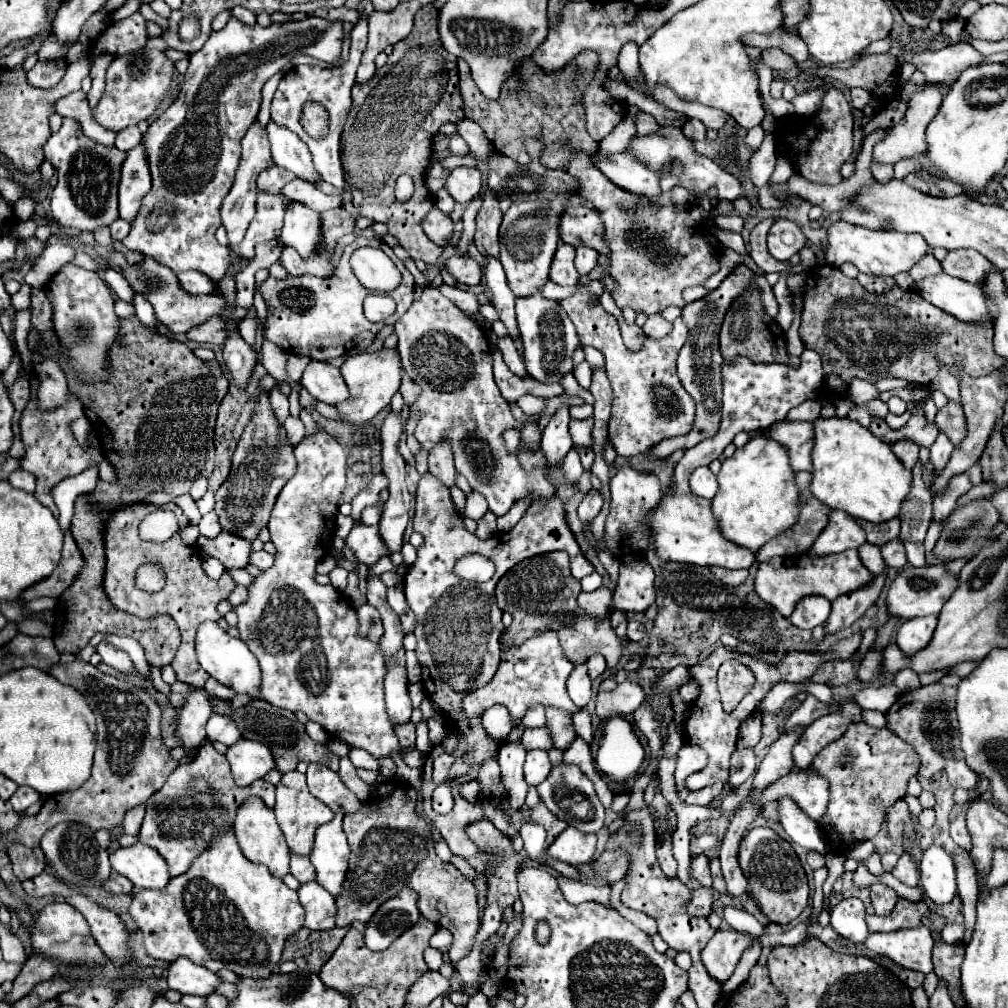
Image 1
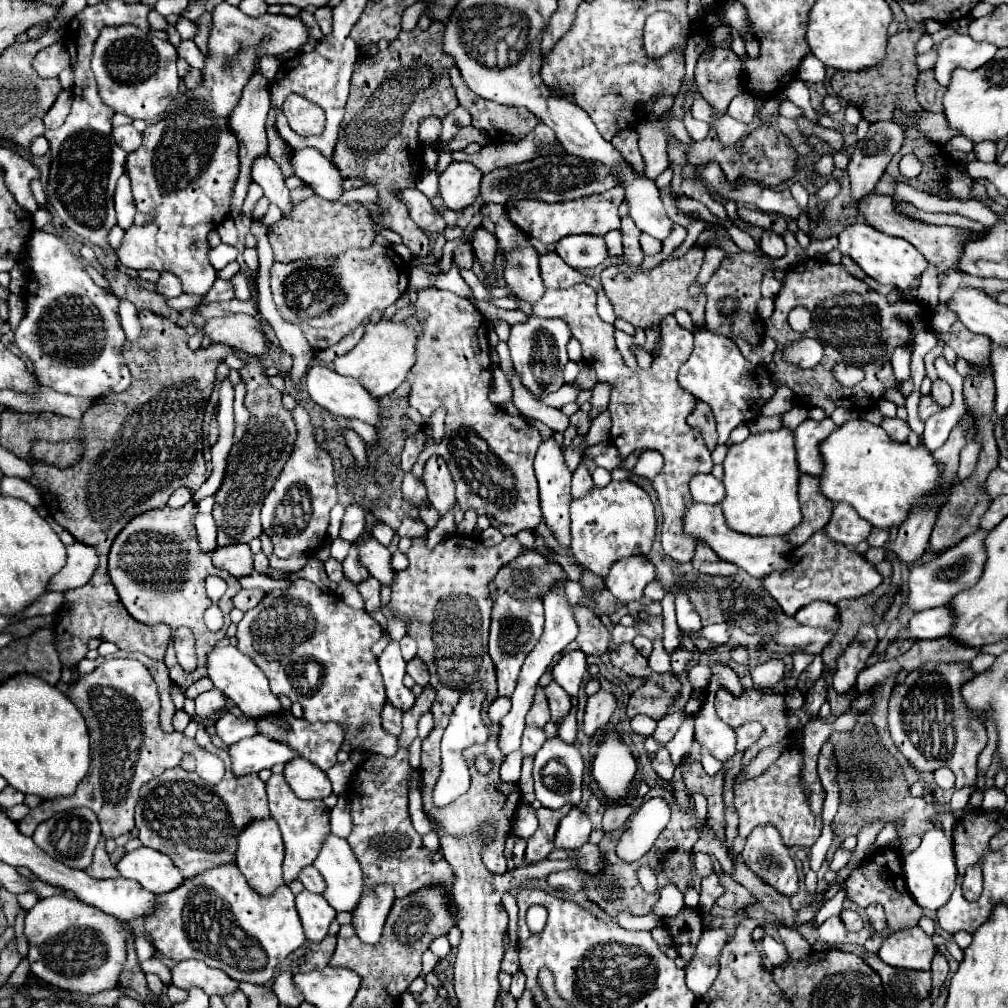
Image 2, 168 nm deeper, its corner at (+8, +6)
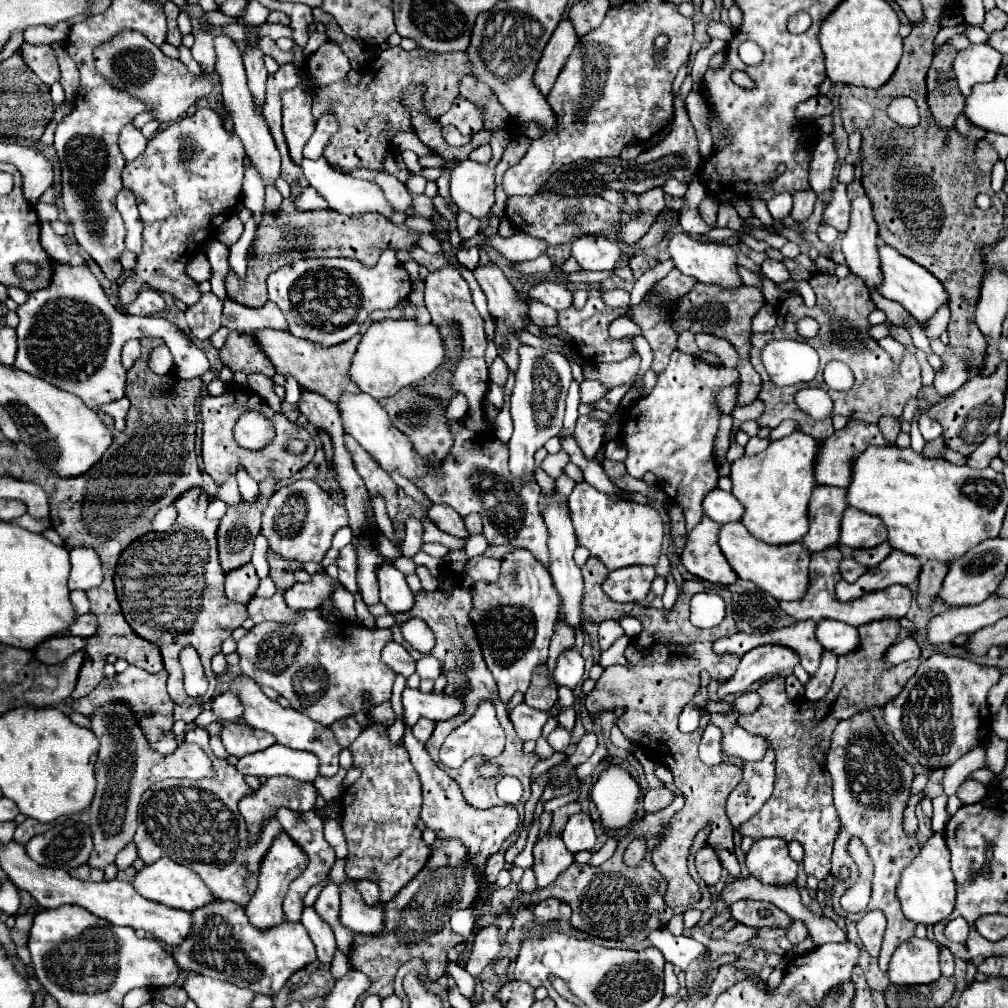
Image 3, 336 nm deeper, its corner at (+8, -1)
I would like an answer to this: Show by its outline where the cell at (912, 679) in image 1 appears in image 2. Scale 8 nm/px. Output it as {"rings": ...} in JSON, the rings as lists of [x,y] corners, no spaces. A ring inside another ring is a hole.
{"rings":[[[936,607],[914,613],[914,617],[908,621],[906,631],[914,641],[944,637],[950,631],[950,609]]]}

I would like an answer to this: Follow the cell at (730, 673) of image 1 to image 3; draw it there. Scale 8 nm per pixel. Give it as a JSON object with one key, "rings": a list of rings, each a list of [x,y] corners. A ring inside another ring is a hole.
{"rings":[[[880,620],[874,624],[866,624],[866,628],[858,628],[860,636],[862,636],[862,648],[858,652],[852,652],[852,656],[840,656],[838,658],[838,672],[836,678],[828,690],[828,694],[818,700],[818,702],[810,702],[804,698],[788,698],[786,694],[786,676],[778,674],[766,682],[762,682],[762,686],[758,688],[758,694],[762,699],[762,704],[757,708],[754,714],[746,714],[744,718],[738,718],[736,724],[742,726],[746,732],[754,734],[754,736],[764,736],[770,746],[776,752],[776,782],[774,782],[774,792],[770,796],[770,800],[760,808],[758,814],[754,814],[740,830],[742,836],[752,836],[756,840],[766,838],[766,836],[776,836],[782,840],[798,840],[804,848],[804,870],[806,874],[812,874],[818,878],[818,882],[822,882],[828,874],[830,874],[830,854],[832,854],[832,844],[842,828],[838,812],[834,808],[832,802],[832,780],[830,774],[826,772],[826,752],[830,748],[830,736],[836,728],[836,724],[840,720],[850,718],[852,714],[868,708],[868,706],[884,706],[888,704],[892,698],[896,698],[904,684],[914,676],[920,660],[908,660],[896,666],[888,666],[884,662],[884,656],[888,652],[888,648],[896,642],[896,636],[900,632],[900,624],[896,620]]]}

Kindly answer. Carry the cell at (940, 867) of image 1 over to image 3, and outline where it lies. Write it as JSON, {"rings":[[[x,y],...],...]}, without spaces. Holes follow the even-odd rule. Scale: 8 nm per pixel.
{"rings":[[[942,832],[930,836],[930,840],[922,846],[918,856],[902,870],[896,894],[902,904],[904,916],[916,924],[934,926],[936,922],[952,914],[954,898],[956,898],[956,884],[950,870],[950,852],[946,848],[946,840]]]}

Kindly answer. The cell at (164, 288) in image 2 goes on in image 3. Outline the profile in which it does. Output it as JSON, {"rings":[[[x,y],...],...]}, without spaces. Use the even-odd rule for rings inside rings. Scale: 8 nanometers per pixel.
{"rings":[[[154,290],[140,292],[136,302],[132,302],[128,306],[128,312],[136,314],[136,316],[152,316],[152,314],[158,314],[162,310],[164,310],[164,298],[160,292],[154,292]]]}

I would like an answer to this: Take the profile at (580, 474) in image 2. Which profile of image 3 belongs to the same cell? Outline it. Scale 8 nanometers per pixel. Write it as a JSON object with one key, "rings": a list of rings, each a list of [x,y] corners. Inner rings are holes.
{"rings":[[[580,416],[578,418],[576,430],[574,430],[574,438],[576,438],[576,442],[582,448],[586,458],[594,460],[596,452],[602,448],[604,432],[606,432],[606,422],[594,420],[594,418],[588,418],[588,416]]]}

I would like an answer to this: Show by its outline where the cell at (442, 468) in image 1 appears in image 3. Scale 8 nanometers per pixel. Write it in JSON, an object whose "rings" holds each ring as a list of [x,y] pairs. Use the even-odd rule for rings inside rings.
{"rings":[[[432,504],[432,508],[428,510],[428,518],[446,534],[452,534],[452,536],[464,538],[464,540],[470,536],[470,532],[464,526],[464,520],[450,506]]]}

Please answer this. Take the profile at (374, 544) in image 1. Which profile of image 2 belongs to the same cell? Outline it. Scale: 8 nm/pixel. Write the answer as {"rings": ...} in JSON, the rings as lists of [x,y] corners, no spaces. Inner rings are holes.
{"rings":[[[374,537],[356,541],[356,547],[360,551],[360,563],[370,571],[370,575],[376,577],[382,585],[392,585],[394,571],[390,567],[390,551]]]}

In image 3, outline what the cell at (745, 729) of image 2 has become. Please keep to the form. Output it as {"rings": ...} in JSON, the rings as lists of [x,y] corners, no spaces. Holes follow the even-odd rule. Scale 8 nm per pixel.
{"rings":[[[768,748],[762,762],[744,764],[744,778],[736,786],[736,790],[728,796],[726,812],[734,832],[740,832],[742,824],[762,808],[762,804],[770,798],[772,786],[774,786],[774,750]]]}

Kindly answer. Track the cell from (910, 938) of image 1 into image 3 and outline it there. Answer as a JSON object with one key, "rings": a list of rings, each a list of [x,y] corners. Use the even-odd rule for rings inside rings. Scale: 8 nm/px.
{"rings":[[[914,936],[906,944],[900,944],[890,960],[888,976],[896,986],[918,986],[938,980],[942,974],[936,942]]]}

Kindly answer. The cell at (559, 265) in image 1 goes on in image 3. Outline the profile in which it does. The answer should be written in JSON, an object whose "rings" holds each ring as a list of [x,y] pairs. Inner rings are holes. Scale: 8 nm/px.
{"rings":[[[544,282],[544,284],[536,284],[528,292],[528,300],[542,302],[554,308],[556,312],[562,312],[572,306],[572,290],[562,282]]]}

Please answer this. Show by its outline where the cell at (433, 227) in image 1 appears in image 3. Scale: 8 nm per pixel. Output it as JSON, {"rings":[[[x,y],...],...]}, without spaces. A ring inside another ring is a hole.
{"rings":[[[356,168],[352,172],[346,172],[346,170],[340,170],[344,174],[350,174],[352,178],[364,178],[364,180],[370,180],[370,182],[376,182],[384,194],[386,194],[386,200],[392,204],[394,210],[400,210],[404,212],[410,204],[412,204],[412,198],[408,194],[408,188],[396,178],[396,176],[390,176],[386,172],[378,172],[378,170],[366,170],[366,168]]]}

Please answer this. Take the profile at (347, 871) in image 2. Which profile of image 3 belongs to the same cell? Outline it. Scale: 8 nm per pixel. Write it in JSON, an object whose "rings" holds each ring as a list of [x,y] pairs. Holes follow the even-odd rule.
{"rings":[[[348,884],[340,886],[340,920],[346,928],[358,934],[378,936],[384,928],[384,908],[380,904],[368,906],[358,892],[354,892]]]}

